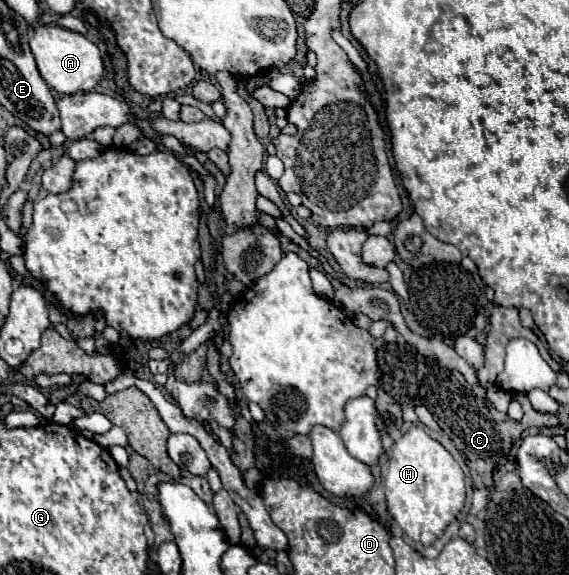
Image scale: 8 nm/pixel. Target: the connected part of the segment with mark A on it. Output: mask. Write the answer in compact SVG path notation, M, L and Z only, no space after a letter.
M36 25L30 37L30 49L34 53L42 79L46 81L48 87L52 87L60 95L90 91L104 75L104 61L100 57L98 47L76 31L56 25Z

